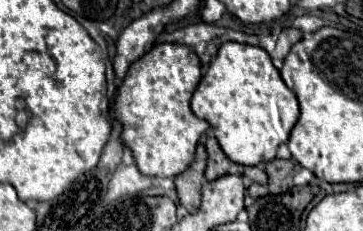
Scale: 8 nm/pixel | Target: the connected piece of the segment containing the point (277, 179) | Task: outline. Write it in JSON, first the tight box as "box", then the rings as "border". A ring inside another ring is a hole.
{"box":[249,160,293,198],"border":[[[271,160],[265,166],[269,182],[265,186],[251,184],[249,196],[261,198],[267,194],[285,194],[293,188],[293,160]]]}

